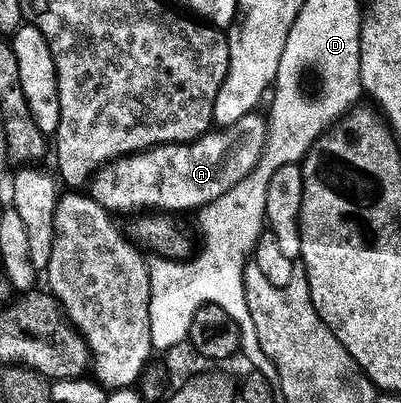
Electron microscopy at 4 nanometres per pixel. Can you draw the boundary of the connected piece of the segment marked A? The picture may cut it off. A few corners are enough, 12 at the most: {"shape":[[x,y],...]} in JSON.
{"shape":[[240,127],[112,161],[91,197],[113,215],[200,211],[255,171]]}

